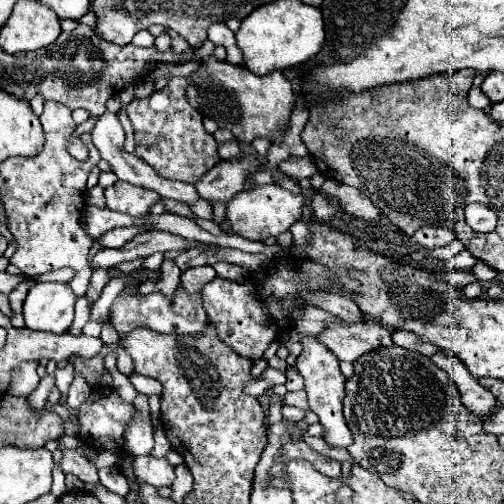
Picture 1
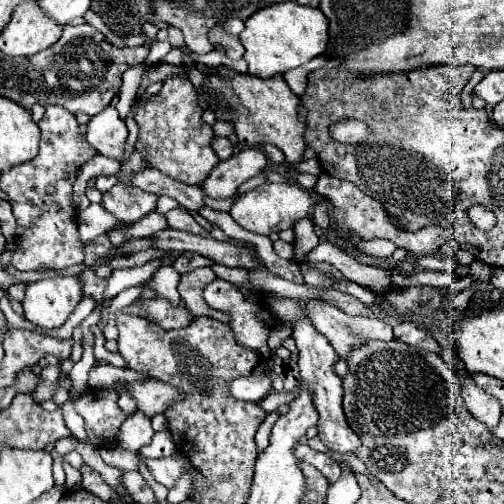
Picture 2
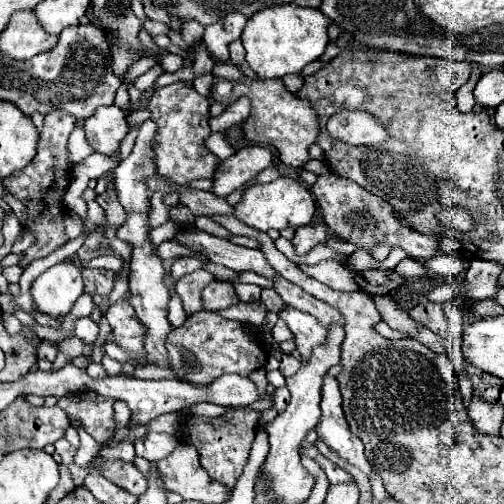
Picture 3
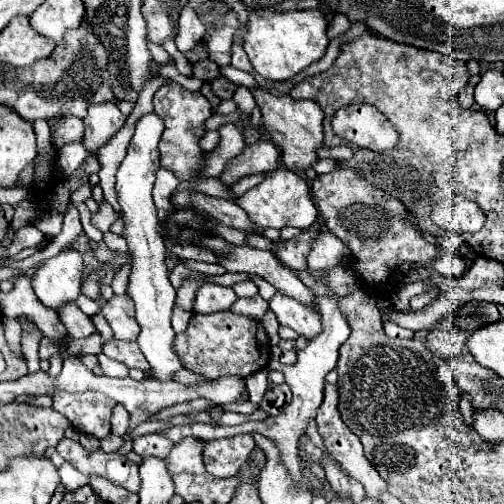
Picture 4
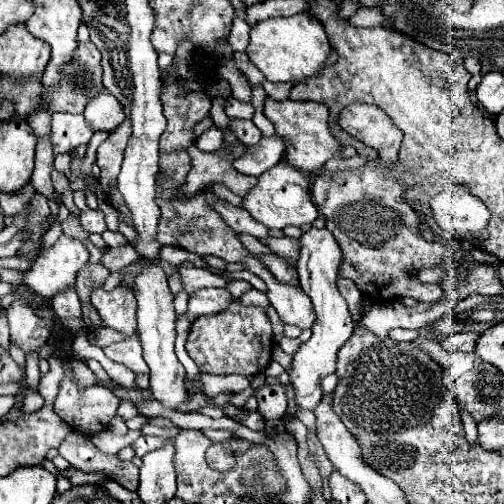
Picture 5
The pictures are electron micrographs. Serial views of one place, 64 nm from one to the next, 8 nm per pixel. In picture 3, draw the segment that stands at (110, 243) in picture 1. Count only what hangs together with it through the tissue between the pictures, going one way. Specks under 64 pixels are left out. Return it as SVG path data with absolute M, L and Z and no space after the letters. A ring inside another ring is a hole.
M156 192L152 196L156 196L156 200L154 200L152 212L150 212L150 226L156 228L156 226L160 226L160 224L164 224L164 222L170 220L170 208L164 204L166 192Z

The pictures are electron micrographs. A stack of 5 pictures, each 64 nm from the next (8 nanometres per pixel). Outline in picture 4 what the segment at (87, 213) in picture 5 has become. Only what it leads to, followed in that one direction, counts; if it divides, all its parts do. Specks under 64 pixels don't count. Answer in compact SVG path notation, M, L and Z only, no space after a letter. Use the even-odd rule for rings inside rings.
M102 202L100 210L92 214L92 226L98 228L100 232L108 232L116 218L118 218L118 214L114 212L114 208L108 202Z

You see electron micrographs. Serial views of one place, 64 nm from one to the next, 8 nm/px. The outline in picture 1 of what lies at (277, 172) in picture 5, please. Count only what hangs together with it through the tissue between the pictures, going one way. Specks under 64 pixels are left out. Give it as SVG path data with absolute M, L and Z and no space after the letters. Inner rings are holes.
M266 184L266 186L256 186L252 190L242 190L240 194L236 194L236 198L228 204L226 218L236 230L236 234L248 240L266 240L268 236L278 236L286 232L296 220L300 220L304 204L306 204L306 198L302 194L292 194L278 184Z

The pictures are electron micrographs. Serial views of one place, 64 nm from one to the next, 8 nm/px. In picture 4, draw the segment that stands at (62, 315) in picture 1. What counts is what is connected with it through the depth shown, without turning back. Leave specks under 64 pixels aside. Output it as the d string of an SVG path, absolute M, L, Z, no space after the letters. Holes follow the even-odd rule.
M76 248L60 250L56 256L44 260L30 278L38 300L54 310L70 300L76 300L84 274L82 262L84 254Z

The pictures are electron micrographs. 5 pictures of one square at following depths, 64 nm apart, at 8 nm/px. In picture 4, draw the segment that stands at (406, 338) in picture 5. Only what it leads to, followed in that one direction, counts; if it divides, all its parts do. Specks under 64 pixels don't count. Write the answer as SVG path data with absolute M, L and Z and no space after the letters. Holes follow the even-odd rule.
M386 324L386 326L384 326L384 332L386 332L386 336L390 336L390 338L412 338L412 336L414 336L414 332L404 330L404 328L396 326L396 324Z

